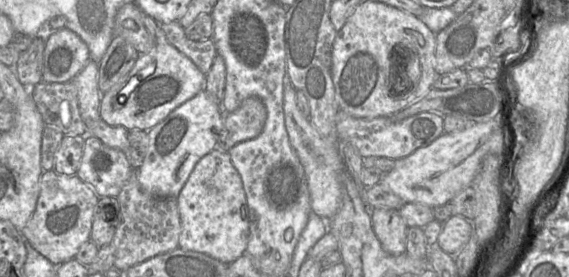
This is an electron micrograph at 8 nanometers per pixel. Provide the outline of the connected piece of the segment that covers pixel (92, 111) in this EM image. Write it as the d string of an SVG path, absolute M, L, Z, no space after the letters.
M90 59L85 67L71 80L77 88L79 110L86 125L87 134L96 122L101 120L98 65L97 62Z

